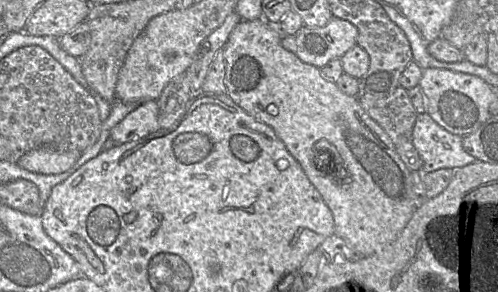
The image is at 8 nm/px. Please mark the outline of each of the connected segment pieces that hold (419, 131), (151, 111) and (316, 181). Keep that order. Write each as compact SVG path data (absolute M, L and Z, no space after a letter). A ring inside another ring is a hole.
M427 112L418 114L412 132L412 142L423 161L421 173L438 169L458 169L479 161L469 155L463 148L462 137L452 134L438 125Z
M156 100L138 105L110 132L114 145L120 145L151 135L160 130Z
M263 19L242 20L235 26L223 47L226 64L225 85L227 94L247 114L270 126L277 137L284 143L289 153L300 164L309 181L317 189L323 201L329 207L333 215L334 234L341 237L356 256L364 257L380 252L398 238L416 209L413 173L401 160L387 133L362 109L358 102L358 97L344 94L335 82L322 75L319 68L302 62L296 55L286 50L281 44L282 35L278 29L278 25L271 25Z

